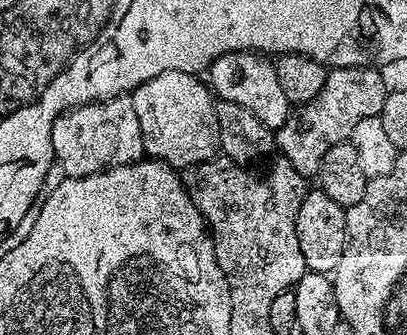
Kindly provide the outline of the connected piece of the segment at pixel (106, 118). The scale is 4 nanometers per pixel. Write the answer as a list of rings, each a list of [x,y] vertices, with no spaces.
[[[130,97],[106,98],[104,102],[85,102],[55,119],[51,129],[51,152],[54,161],[63,169],[68,178],[84,178],[90,174],[100,174],[102,170],[112,170],[118,166],[130,166],[144,157],[141,124],[133,108]]]

